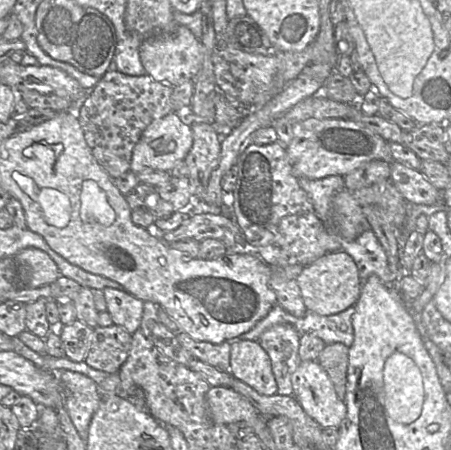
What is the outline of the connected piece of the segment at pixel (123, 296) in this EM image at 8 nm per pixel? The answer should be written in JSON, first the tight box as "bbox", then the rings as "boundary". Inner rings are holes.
{"bbox":[102,287,144,334],"boundary":[[[106,287],[102,291],[113,324],[124,328],[130,334],[139,329],[144,302],[124,289]]]}

